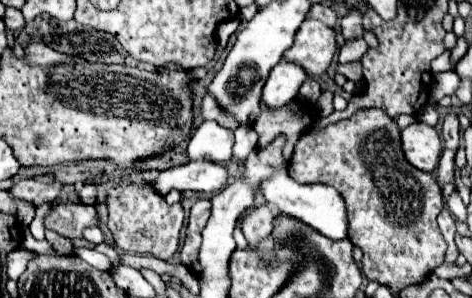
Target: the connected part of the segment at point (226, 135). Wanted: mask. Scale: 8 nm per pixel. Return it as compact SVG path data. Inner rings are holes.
M203 121L187 143L189 161L229 161L231 153L233 131L213 121Z

